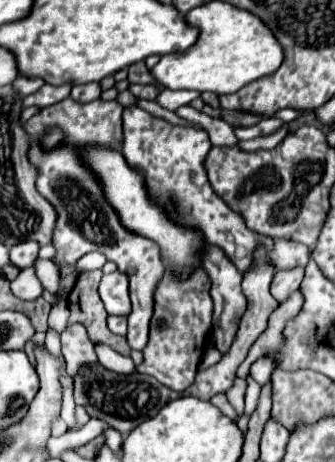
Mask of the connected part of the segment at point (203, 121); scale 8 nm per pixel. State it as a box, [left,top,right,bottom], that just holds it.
[177,105,237,147]

